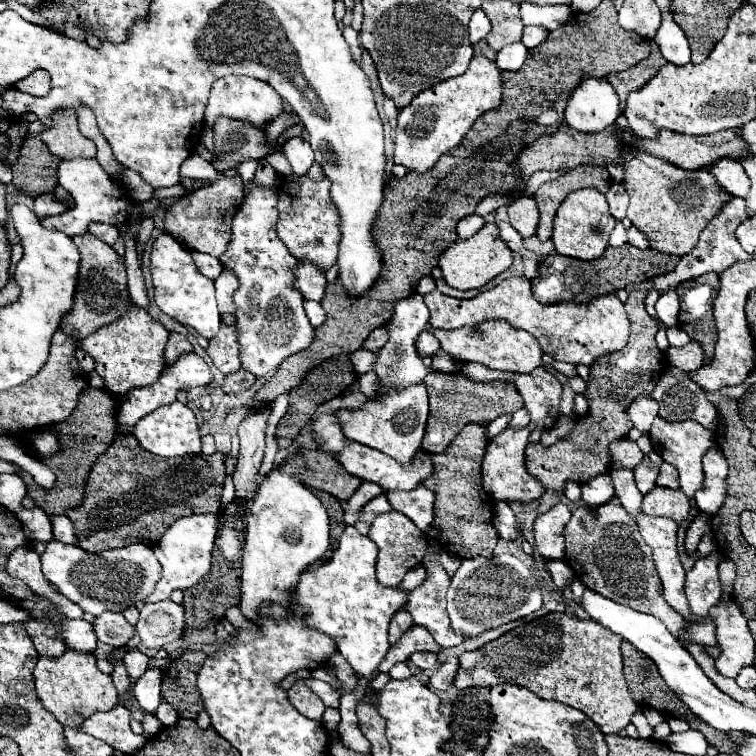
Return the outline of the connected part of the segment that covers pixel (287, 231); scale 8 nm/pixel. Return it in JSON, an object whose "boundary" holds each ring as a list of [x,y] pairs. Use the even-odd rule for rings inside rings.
{"boundary":[[[279,151],[269,153],[267,161],[281,175],[281,185],[277,189],[281,193],[279,219],[275,225],[279,239],[297,261],[309,261],[321,273],[327,273],[337,261],[337,239],[341,237],[341,233],[337,231],[337,211],[333,211],[333,203],[329,203],[329,181],[325,179],[317,163],[313,163],[313,167],[299,179],[291,177],[291,165]]]}

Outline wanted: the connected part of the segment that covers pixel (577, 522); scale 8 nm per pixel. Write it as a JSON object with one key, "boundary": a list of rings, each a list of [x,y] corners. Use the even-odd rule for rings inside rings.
{"boundary":[[[611,499],[609,505],[597,507],[595,513],[587,507],[579,507],[573,511],[573,517],[563,529],[563,535],[565,559],[579,577],[583,577],[587,571],[587,589],[597,591],[635,611],[655,615],[677,639],[683,639],[683,617],[673,607],[669,607],[669,603],[659,593],[659,575],[655,571],[649,545],[641,539],[637,523],[633,523],[633,517],[621,507],[621,503],[617,503],[617,499]]]}

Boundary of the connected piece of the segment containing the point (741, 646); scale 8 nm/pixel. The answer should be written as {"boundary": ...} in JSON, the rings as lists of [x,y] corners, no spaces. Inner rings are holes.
{"boundary":[[[719,603],[713,607],[711,617],[717,625],[717,643],[721,655],[715,661],[717,671],[723,677],[737,677],[741,667],[753,663],[753,637],[747,629],[747,619],[735,603]]]}

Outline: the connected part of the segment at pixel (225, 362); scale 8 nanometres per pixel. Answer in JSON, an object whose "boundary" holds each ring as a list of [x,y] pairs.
{"boundary":[[[221,325],[219,335],[217,335],[215,339],[209,341],[207,353],[209,353],[209,357],[213,359],[215,367],[217,367],[223,375],[231,375],[231,373],[235,373],[237,367],[241,367],[235,325],[231,325],[231,327]]]}

